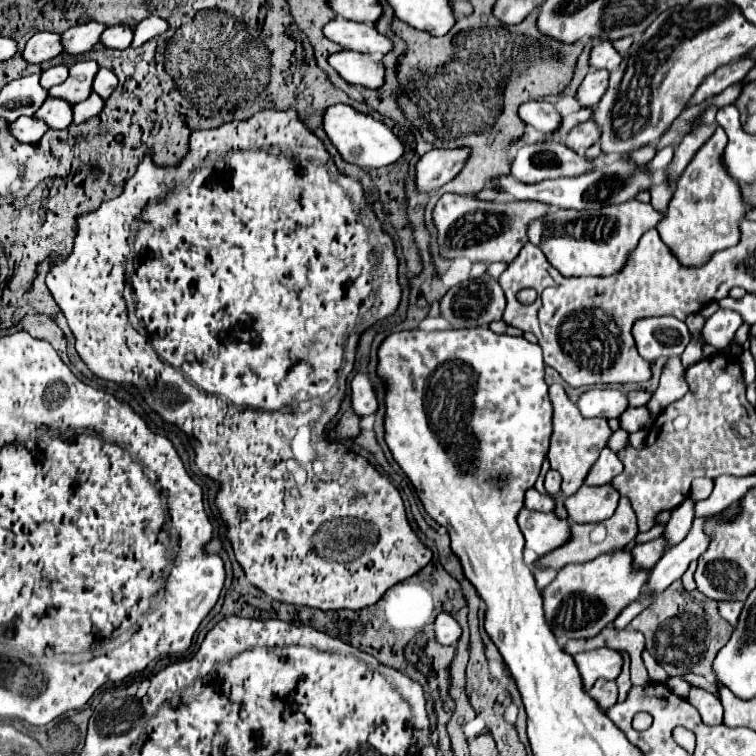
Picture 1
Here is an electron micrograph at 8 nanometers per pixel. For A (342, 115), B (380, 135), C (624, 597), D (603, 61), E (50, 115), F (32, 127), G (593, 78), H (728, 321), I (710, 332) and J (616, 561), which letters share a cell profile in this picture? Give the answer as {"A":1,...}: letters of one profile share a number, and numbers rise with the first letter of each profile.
{"A":1,"B":1,"C":2,"D":3,"E":4,"F":5,"G":6,"H":7,"I":7,"J":2}

